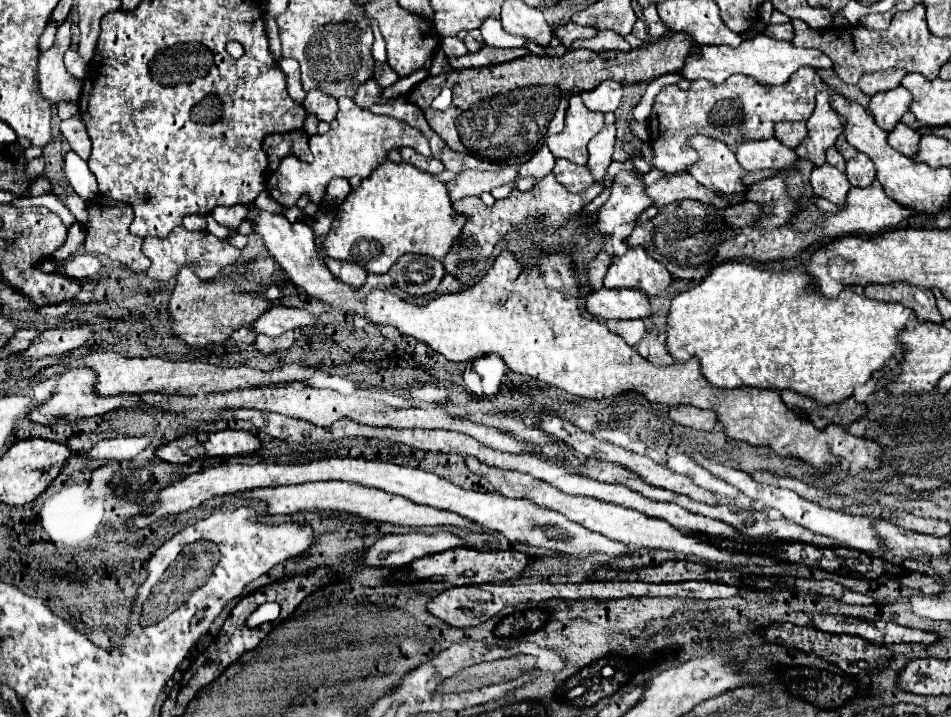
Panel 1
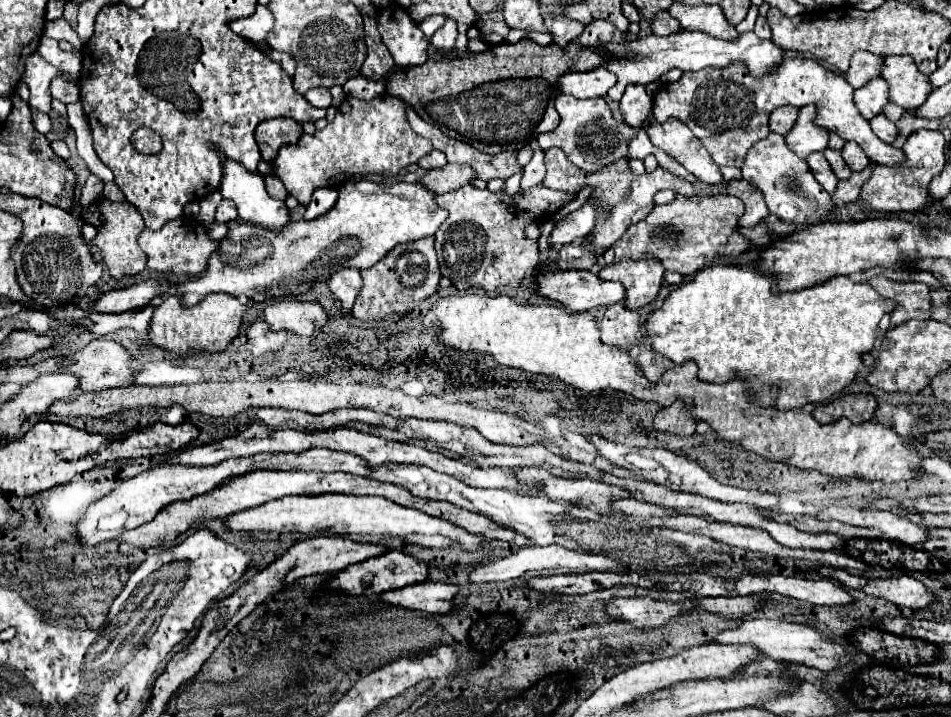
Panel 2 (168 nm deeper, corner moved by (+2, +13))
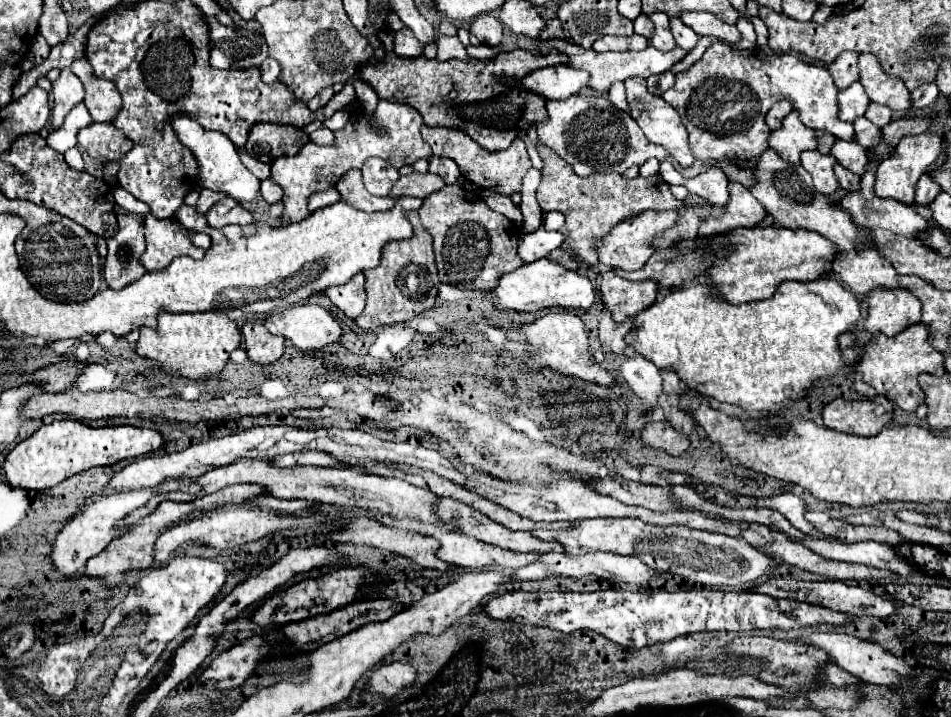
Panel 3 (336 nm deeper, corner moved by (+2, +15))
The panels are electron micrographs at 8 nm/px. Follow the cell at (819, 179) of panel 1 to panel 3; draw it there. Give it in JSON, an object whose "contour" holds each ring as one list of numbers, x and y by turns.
{"contour":[[805,151,805,153,801,153,801,165,811,173,813,185,819,193,831,195,839,187,837,177,833,173,833,165,835,165,833,155,821,155,817,151]]}

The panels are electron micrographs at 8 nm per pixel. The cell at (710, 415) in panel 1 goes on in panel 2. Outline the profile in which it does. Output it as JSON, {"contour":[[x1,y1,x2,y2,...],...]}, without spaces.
{"contour":[[681,403,661,409,653,421,653,427,657,431,673,433,679,437,687,437,695,433,695,421,689,419,689,415,685,415,685,407,681,407]]}

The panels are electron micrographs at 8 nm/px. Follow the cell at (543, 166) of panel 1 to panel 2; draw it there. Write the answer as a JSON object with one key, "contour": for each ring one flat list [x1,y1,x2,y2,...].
{"contour":[[535,149,533,159,525,165,523,177,521,177,521,189,531,189,539,185,545,177,545,163,543,163,543,151]]}

